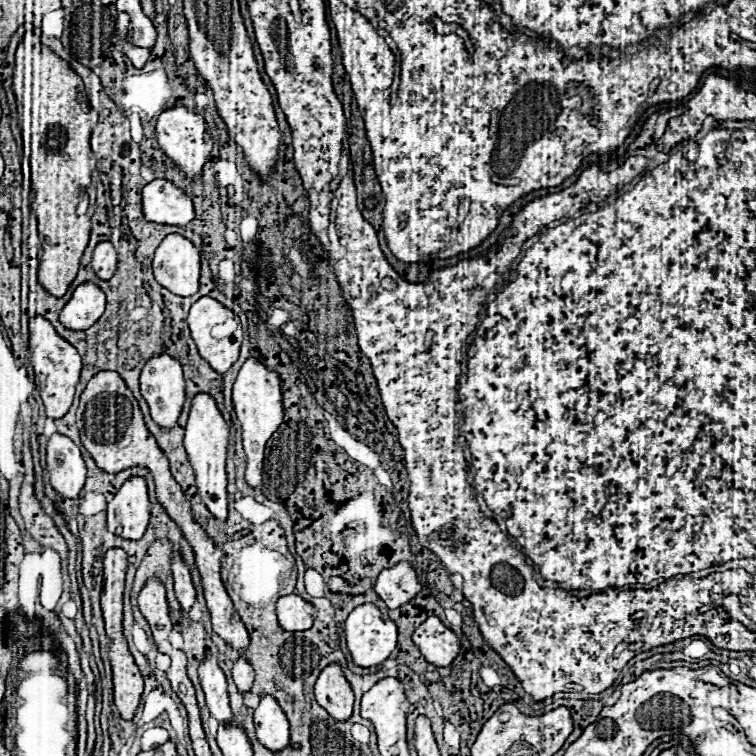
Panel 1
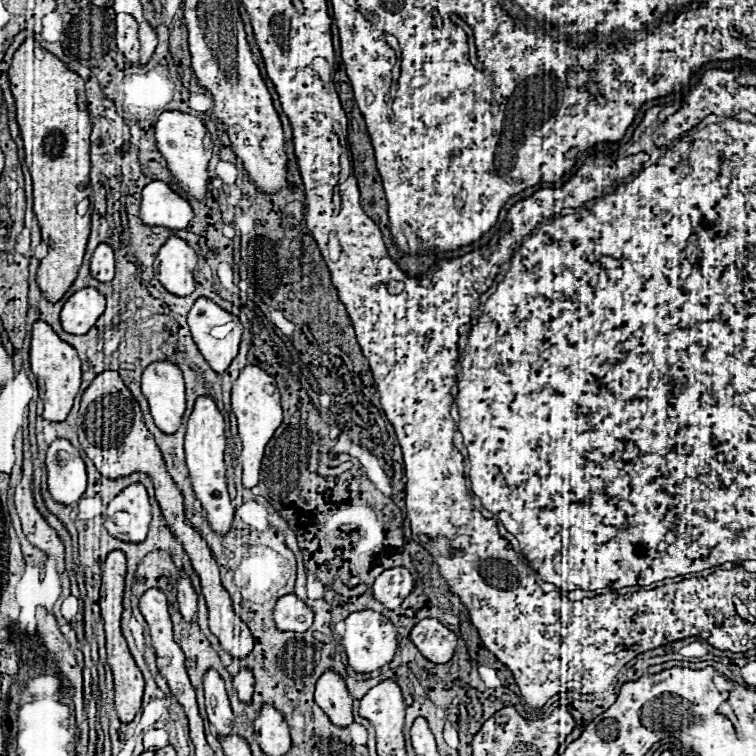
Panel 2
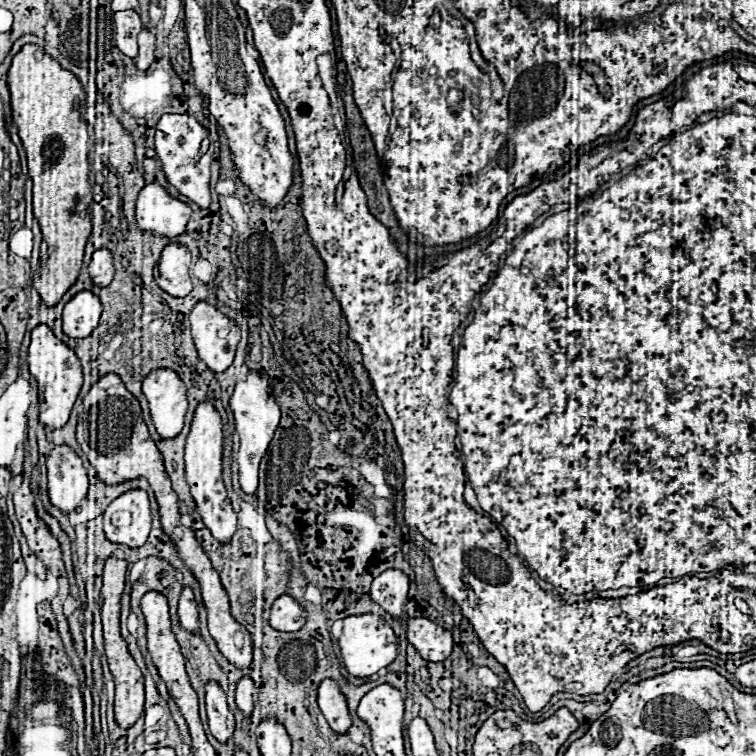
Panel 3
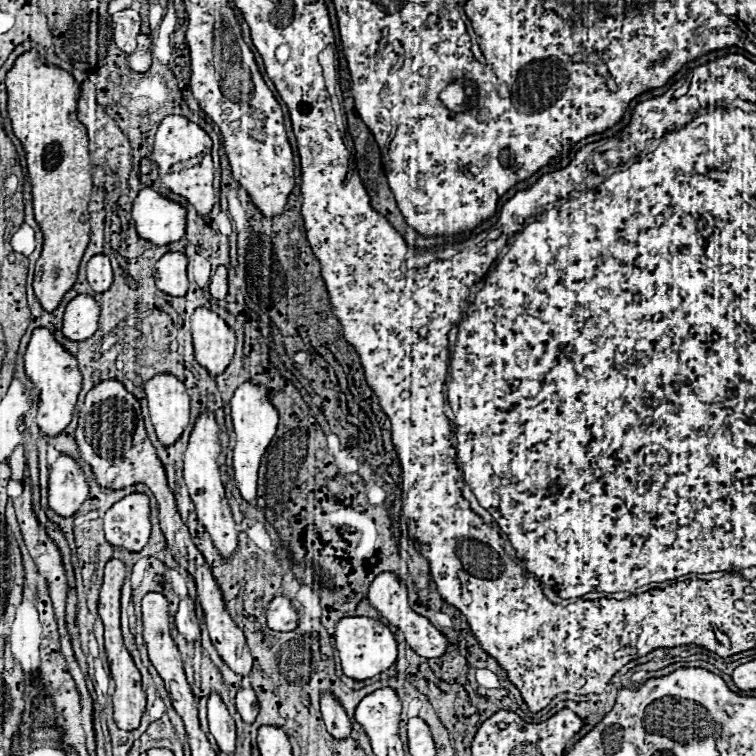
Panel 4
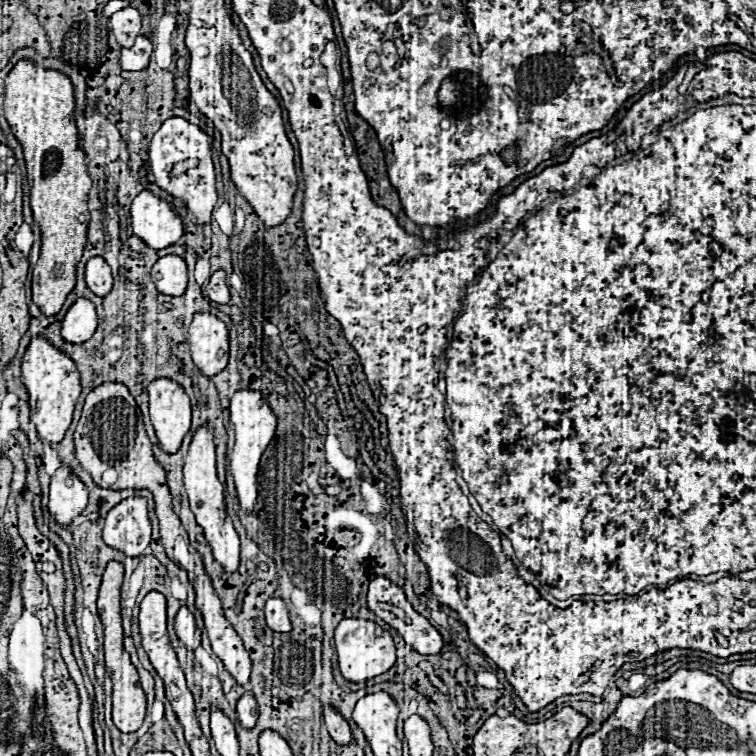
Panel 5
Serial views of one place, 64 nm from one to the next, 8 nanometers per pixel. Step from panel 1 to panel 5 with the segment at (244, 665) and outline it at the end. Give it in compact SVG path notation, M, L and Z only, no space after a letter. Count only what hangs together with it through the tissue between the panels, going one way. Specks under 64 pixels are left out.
M246 692L240 696L240 700L236 704L236 712L238 712L238 718L244 728L254 728L254 724L258 720L258 704L252 694Z

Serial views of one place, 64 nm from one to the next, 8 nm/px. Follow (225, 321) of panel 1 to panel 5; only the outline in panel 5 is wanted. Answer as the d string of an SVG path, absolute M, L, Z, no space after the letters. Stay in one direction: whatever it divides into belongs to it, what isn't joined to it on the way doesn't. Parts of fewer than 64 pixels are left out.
M210 312L194 314L190 326L190 354L206 376L220 374L228 364L230 340L226 324Z

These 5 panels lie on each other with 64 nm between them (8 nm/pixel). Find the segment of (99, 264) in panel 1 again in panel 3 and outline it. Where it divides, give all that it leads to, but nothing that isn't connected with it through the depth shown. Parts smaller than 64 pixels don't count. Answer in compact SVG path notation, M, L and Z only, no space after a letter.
M100 248L92 254L92 262L88 266L90 278L96 286L108 286L114 278L114 264L112 264L112 254L108 248Z

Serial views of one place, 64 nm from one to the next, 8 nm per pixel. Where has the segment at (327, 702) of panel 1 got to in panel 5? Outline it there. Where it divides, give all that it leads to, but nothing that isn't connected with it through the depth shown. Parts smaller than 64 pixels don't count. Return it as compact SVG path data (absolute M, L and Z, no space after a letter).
M324 706L324 722L332 740L336 740L336 744L350 744L352 730L338 710L334 710L332 706Z

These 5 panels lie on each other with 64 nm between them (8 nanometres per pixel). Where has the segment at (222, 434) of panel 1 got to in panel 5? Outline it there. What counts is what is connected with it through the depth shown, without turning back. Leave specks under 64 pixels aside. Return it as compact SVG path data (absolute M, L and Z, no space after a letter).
M212 424L200 426L192 436L188 454L184 458L184 486L190 498L190 508L196 516L198 526L204 528L204 536L210 542L214 558L220 564L224 564L228 572L234 572L240 564L240 540L226 512L224 488L216 476L216 444L214 444L214 434L212 434Z

